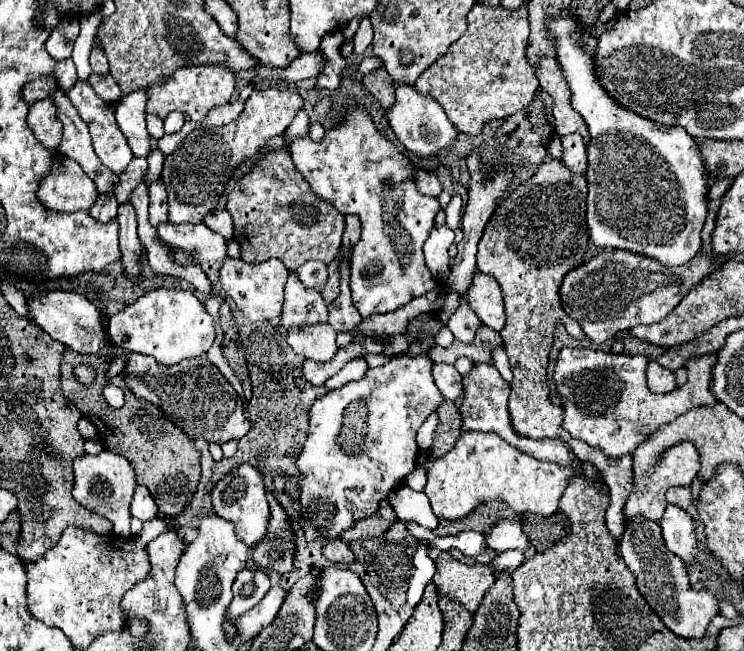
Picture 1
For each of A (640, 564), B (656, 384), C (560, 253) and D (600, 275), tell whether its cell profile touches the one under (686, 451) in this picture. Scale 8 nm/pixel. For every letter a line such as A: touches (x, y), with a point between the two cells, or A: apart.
A: touches (644, 516)
B: apart
C: touches (627, 498)
D: apart

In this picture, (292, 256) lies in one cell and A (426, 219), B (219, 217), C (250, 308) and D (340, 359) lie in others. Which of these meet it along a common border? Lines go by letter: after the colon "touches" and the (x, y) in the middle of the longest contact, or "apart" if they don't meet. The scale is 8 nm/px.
A: touches (311, 188)
B: touches (233, 222)
C: touches (266, 261)
D: apart

